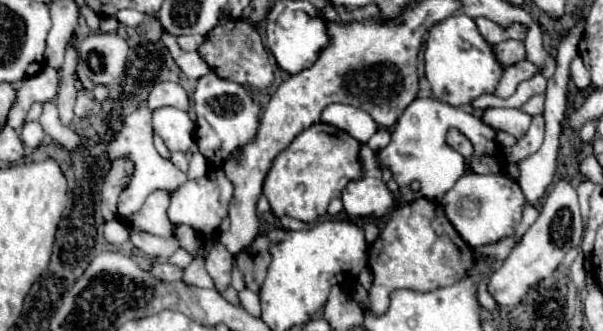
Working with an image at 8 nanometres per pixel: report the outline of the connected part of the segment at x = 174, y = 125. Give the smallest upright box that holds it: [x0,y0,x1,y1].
[152,108,194,152]

